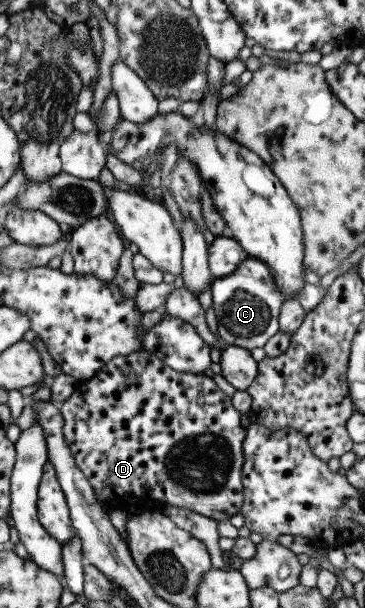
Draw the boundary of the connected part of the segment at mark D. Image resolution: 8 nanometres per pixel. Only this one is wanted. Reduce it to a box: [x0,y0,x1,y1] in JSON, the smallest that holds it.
[61,351,245,520]

